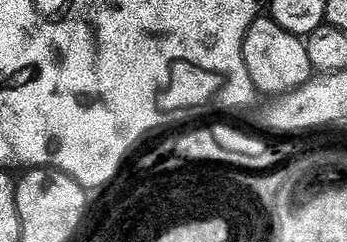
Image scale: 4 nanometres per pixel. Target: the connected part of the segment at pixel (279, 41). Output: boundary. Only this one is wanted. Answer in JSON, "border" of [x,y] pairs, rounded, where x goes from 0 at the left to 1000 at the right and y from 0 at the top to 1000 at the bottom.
{"border":[[[746,66],[723,87],[697,211],[703,264],[726,314],[735,376],[746,393],[844,388],[899,318],[879,169],[862,145],[807,116],[807,99],[795,99],[775,66]]]}

